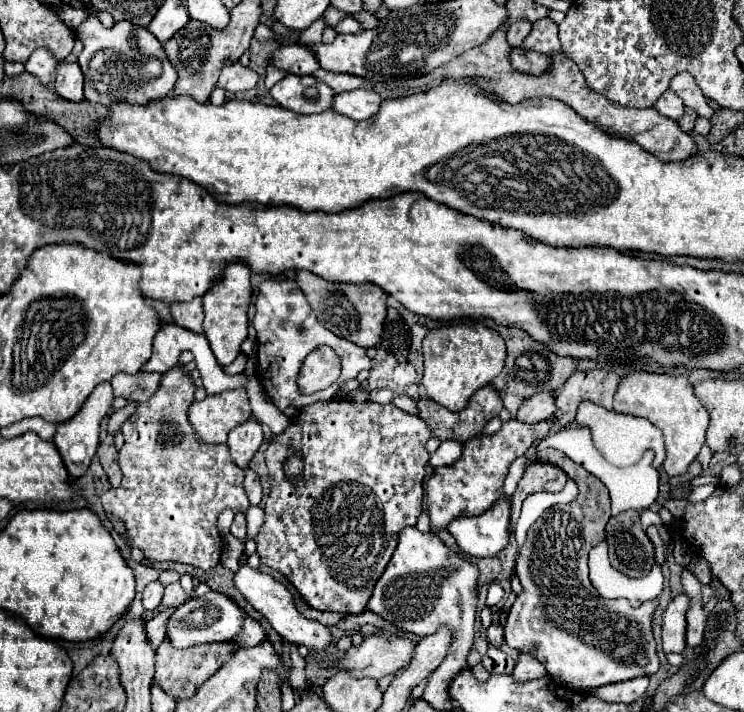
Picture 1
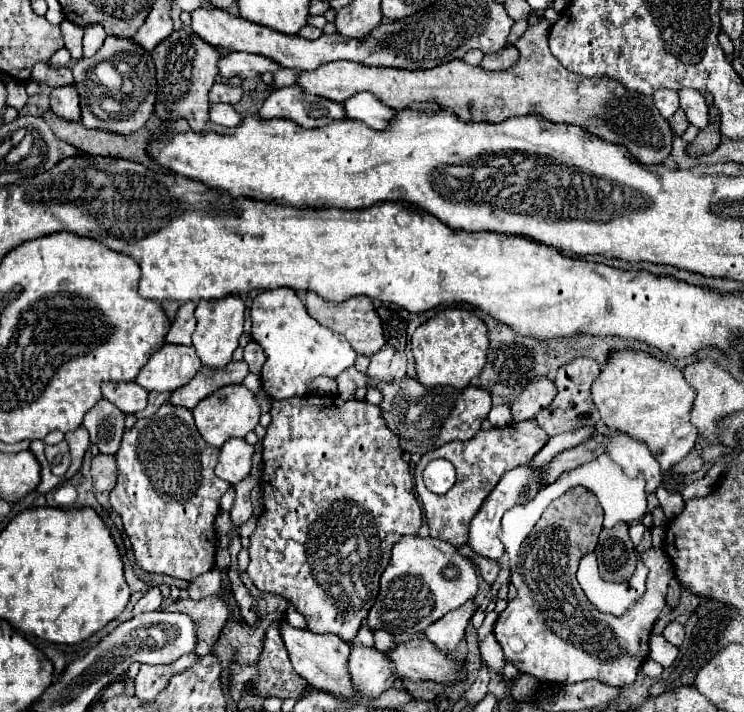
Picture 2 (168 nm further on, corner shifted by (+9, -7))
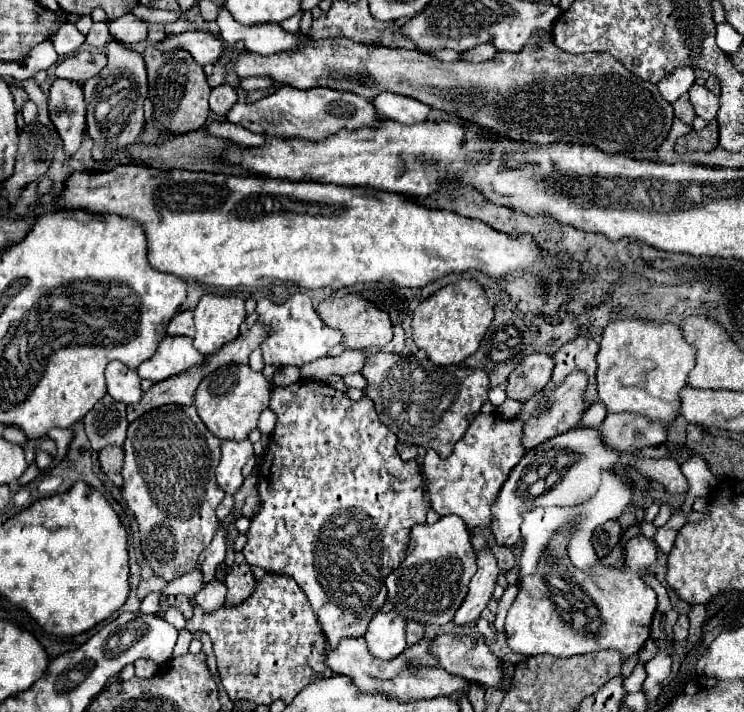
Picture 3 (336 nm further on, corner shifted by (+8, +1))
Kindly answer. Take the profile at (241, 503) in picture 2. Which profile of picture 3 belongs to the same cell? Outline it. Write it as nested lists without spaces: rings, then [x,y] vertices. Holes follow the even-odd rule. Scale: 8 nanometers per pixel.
[[[219,528],[213,542],[209,544],[209,548],[205,548],[197,560],[197,568],[201,570],[205,584],[209,584],[213,580],[215,568],[225,560],[225,536],[227,536],[227,532],[223,528]]]

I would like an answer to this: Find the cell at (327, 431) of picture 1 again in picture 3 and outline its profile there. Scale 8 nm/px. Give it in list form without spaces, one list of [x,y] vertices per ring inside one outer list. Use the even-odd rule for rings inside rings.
[[[303,382],[303,384],[293,384],[287,388],[273,388],[271,394],[271,406],[277,414],[277,426],[275,432],[271,434],[269,448],[263,456],[261,464],[261,478],[259,478],[259,498],[261,498],[261,508],[259,512],[251,518],[251,526],[247,532],[247,544],[243,548],[245,560],[251,566],[261,566],[263,570],[273,570],[273,572],[283,572],[291,576],[299,588],[307,594],[307,600],[313,606],[313,612],[319,618],[319,624],[323,626],[323,632],[327,636],[327,642],[331,648],[339,644],[341,638],[359,638],[365,634],[367,624],[371,618],[381,610],[381,606],[387,600],[387,588],[385,588],[385,578],[403,562],[403,556],[407,552],[407,540],[411,534],[411,528],[415,524],[425,524],[425,516],[431,506],[425,502],[425,478],[419,470],[419,464],[415,460],[401,460],[395,446],[397,446],[397,436],[379,422],[375,406],[367,396],[361,400],[353,402],[349,400],[343,392],[321,384],[321,382]]]

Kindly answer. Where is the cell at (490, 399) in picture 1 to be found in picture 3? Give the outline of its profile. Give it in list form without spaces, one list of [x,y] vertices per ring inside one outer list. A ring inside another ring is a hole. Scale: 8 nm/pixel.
[[[375,352],[375,354],[367,356],[361,374],[367,380],[363,394],[373,400],[379,420],[399,436],[399,442],[423,446],[427,450],[433,448],[443,458],[447,458],[451,452],[445,452],[445,442],[439,438],[441,430],[449,430],[453,434],[451,444],[455,444],[467,432],[471,420],[479,412],[481,404],[487,400],[487,390],[489,390],[487,372],[483,372],[479,368],[465,368],[465,366],[435,366],[423,352],[409,354],[409,356]]]

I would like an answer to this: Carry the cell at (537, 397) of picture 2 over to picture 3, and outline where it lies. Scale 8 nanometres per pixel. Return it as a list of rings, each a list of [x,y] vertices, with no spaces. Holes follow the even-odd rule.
[[[535,352],[527,358],[523,358],[523,362],[519,364],[519,368],[515,368],[515,372],[509,374],[507,380],[507,396],[515,398],[519,402],[531,398],[537,390],[541,390],[553,372],[553,358],[543,354],[543,352]]]

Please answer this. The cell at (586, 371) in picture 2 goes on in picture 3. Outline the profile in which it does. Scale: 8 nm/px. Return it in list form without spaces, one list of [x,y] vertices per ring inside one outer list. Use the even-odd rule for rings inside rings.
[[[577,336],[575,340],[563,344],[559,352],[553,356],[555,360],[555,370],[551,378],[551,386],[557,386],[565,380],[565,376],[573,370],[585,370],[589,374],[589,388],[587,388],[587,402],[595,404],[597,402],[597,384],[595,384],[595,356],[599,352],[599,344],[595,338],[585,338]]]

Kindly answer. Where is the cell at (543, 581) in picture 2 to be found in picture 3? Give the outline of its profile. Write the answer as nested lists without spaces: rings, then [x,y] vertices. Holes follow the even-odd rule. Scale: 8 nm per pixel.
[[[565,534],[553,540],[551,554],[541,560],[535,574],[523,576],[519,594],[509,608],[505,620],[507,644],[513,652],[525,656],[551,654],[569,658],[575,654],[615,648],[623,656],[639,652],[649,638],[649,624],[657,608],[657,596],[639,572],[643,568],[655,570],[657,546],[645,536],[637,536],[627,544],[627,568],[593,568],[589,572],[577,570],[565,556]]]

